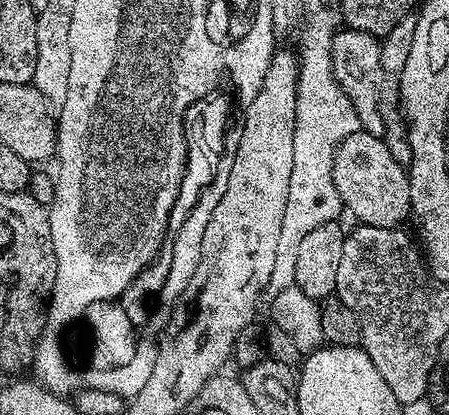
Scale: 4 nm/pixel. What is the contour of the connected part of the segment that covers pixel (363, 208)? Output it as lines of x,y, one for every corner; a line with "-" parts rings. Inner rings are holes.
360,129
335,150
333,185
340,195
342,206
368,227
399,227
411,215
409,181
404,164
398,163
378,135

